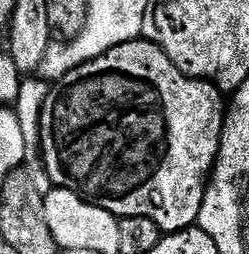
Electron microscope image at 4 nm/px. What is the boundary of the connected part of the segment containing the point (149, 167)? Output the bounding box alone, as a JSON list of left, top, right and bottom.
[38,37,224,233]

